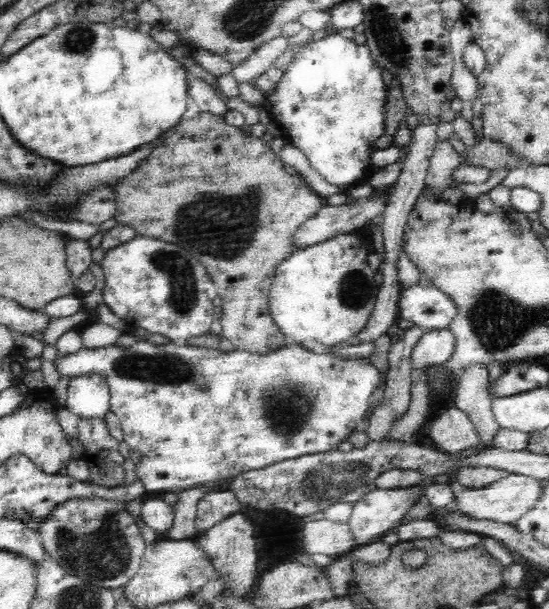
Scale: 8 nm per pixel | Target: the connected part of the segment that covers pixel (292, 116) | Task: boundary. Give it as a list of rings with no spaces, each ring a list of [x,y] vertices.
[[[329,33],[327,36],[305,42],[293,56],[287,71],[265,99],[275,121],[283,127],[289,141],[301,149],[310,161],[311,167],[329,184],[339,188],[343,185],[357,185],[357,179],[369,169],[371,143],[384,134],[385,127],[385,85],[379,73],[380,67],[371,57],[367,44],[357,44],[351,38]]]

